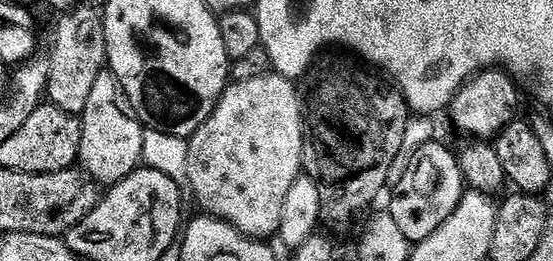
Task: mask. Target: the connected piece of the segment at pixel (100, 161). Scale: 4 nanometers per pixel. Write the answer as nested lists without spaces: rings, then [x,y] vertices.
[[[94,105],[86,114],[81,114],[82,138],[78,148],[80,165],[95,181],[103,186],[117,185],[129,173],[143,164],[143,149],[146,137],[142,129],[129,117],[122,113],[118,105]]]

